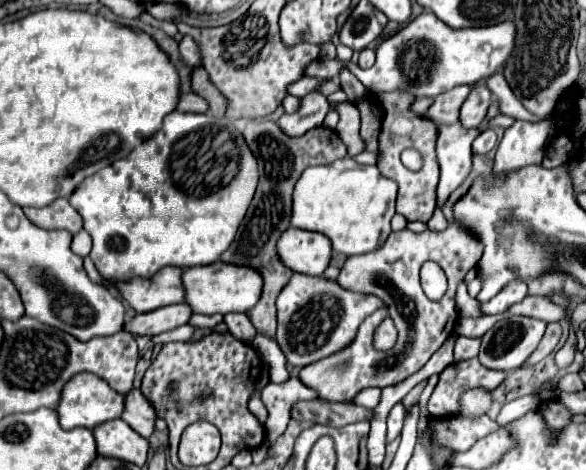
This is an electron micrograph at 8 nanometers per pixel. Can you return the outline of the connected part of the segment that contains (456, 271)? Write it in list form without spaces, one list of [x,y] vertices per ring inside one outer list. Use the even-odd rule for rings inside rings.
[[[449,223],[449,227],[441,233],[435,233],[435,231],[423,231],[423,233],[415,233],[415,231],[409,231],[409,229],[403,229],[403,231],[393,231],[391,237],[387,239],[387,245],[383,245],[383,249],[377,249],[375,253],[367,253],[367,255],[355,255],[355,257],[349,257],[337,277],[339,285],[343,285],[345,289],[353,289],[357,293],[371,293],[371,295],[377,295],[379,299],[383,299],[385,307],[371,313],[365,321],[359,327],[359,333],[355,337],[355,341],[343,349],[343,353],[335,353],[335,357],[327,357],[323,361],[315,361],[307,367],[301,369],[299,373],[299,379],[307,385],[307,387],[313,387],[317,389],[319,397],[323,399],[329,399],[329,401],[351,401],[361,389],[367,389],[369,387],[387,387],[387,385],[393,385],[393,383],[399,383],[403,381],[405,377],[409,377],[411,373],[415,373],[417,369],[421,369],[429,357],[443,345],[443,341],[455,333],[455,323],[457,323],[457,307],[455,307],[455,291],[457,291],[457,285],[463,281],[463,277],[467,275],[469,269],[473,269],[475,261],[479,261],[479,253],[481,253],[481,245],[479,241],[475,241],[475,237],[471,237],[471,233],[467,233],[467,229],[463,229],[461,225],[453,225]],[[425,261],[435,261],[441,265],[441,269],[445,271],[447,279],[449,279],[449,289],[447,293],[443,295],[443,299],[439,301],[431,301],[427,299],[427,295],[423,293],[421,289],[421,277],[419,277],[419,269]],[[385,317],[391,317],[395,321],[395,327],[399,331],[399,339],[397,339],[397,345],[389,351],[375,351],[371,341],[373,341],[373,331],[375,327],[385,319]]]

